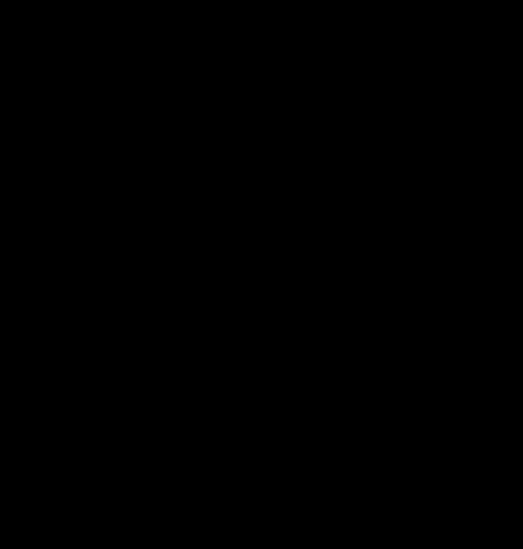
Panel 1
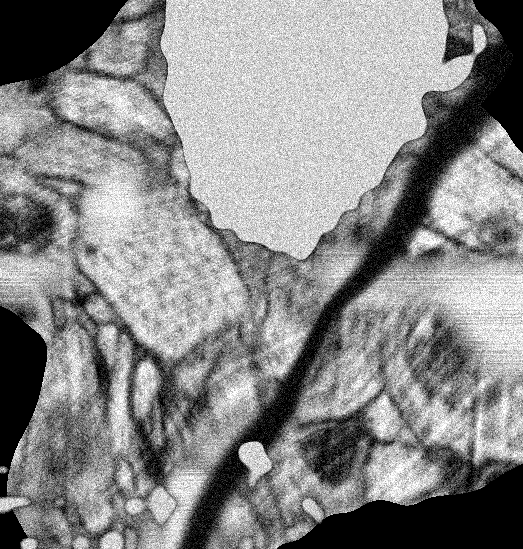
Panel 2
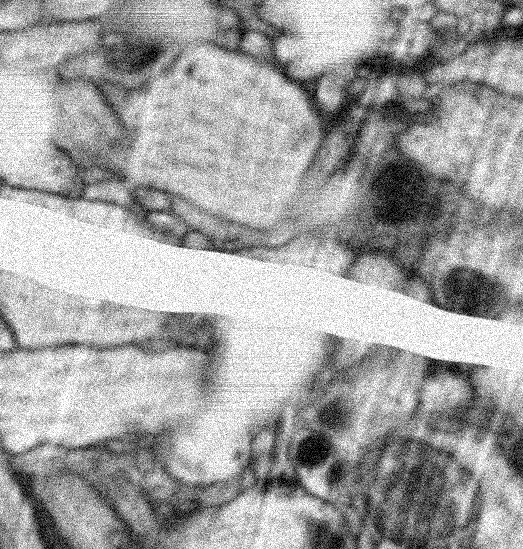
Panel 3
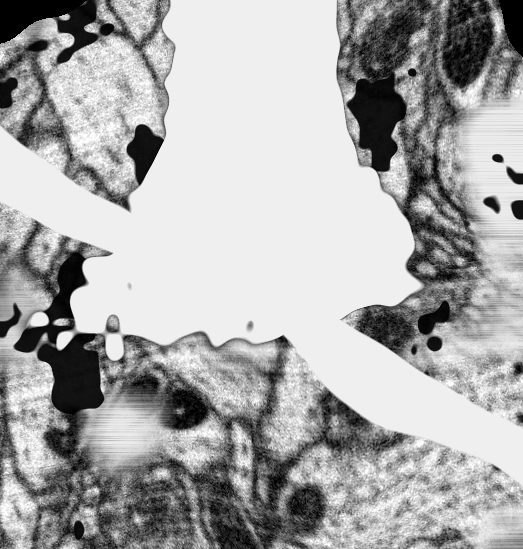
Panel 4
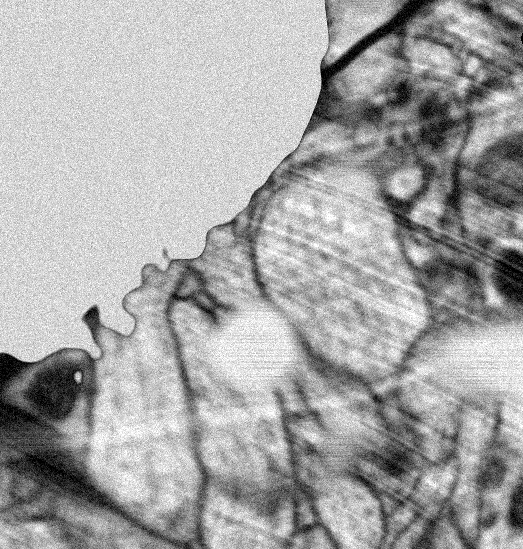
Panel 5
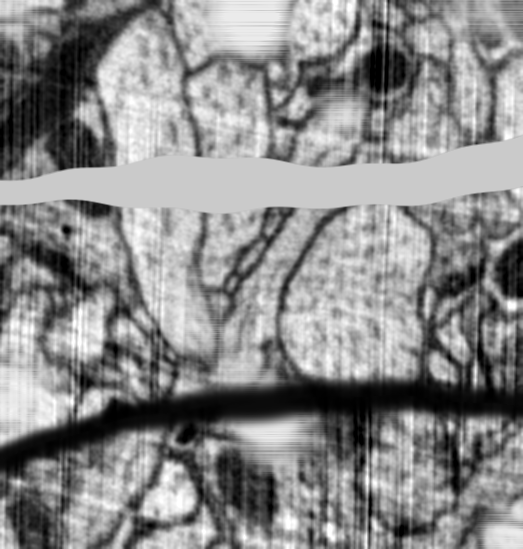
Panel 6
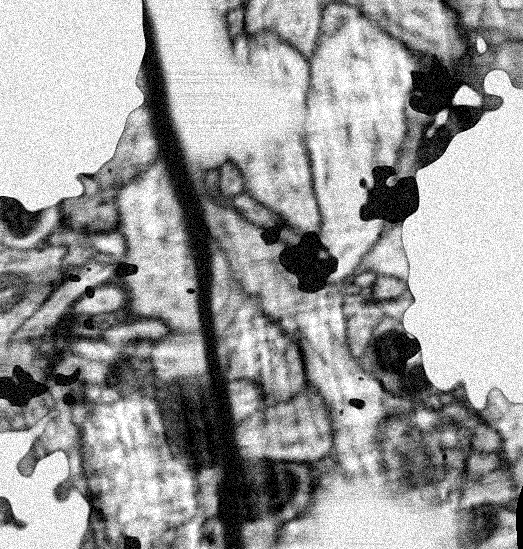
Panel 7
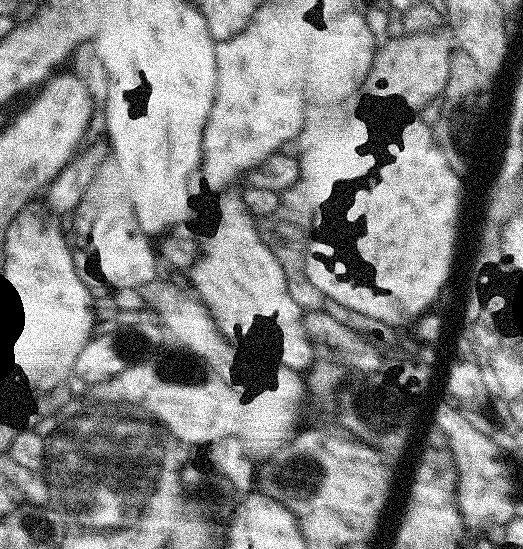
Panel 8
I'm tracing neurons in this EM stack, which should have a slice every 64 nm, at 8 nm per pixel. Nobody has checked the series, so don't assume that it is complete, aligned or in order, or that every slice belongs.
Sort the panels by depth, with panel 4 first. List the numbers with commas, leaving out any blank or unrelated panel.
4, 8, 3, 2, 7, 5, 6

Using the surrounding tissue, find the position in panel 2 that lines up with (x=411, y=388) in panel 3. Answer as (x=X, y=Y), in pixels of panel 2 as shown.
(x=365, y=394)

